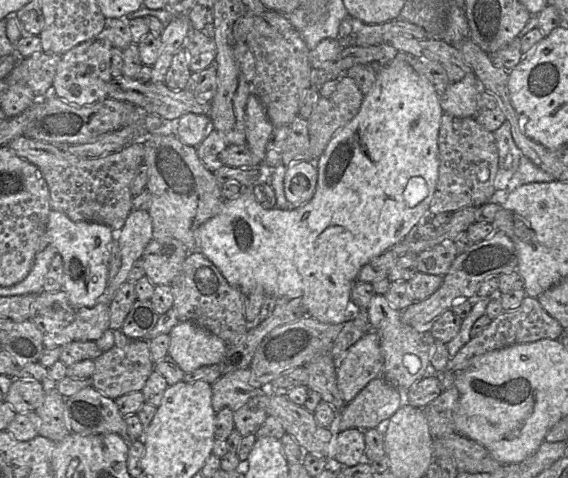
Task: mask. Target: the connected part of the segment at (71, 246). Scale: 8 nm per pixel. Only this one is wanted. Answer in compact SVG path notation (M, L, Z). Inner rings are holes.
M51 210L46 232L50 244L63 258L63 288L75 307L93 307L104 298L108 284L111 246L116 232L106 224L93 221L72 221L65 213Z

